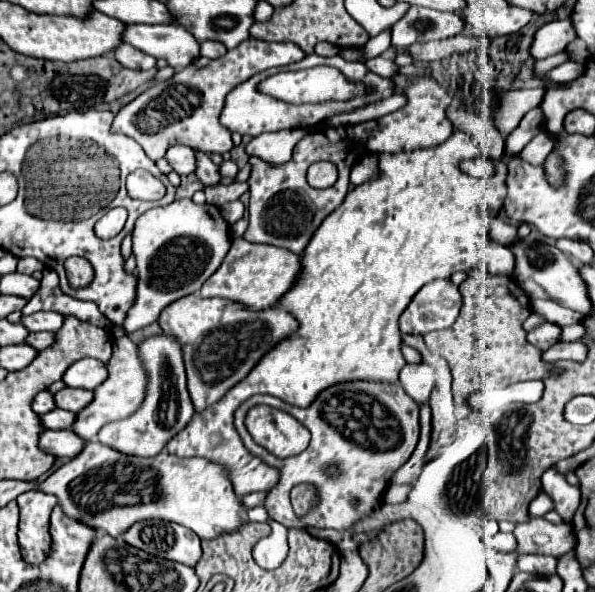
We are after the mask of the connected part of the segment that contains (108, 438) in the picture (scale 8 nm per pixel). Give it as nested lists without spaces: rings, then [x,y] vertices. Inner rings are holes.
[[[151,336],[137,344],[139,360],[147,370],[149,382],[145,388],[145,400],[141,408],[133,412],[133,416],[117,422],[105,424],[97,434],[101,444],[107,444],[123,454],[131,456],[155,456],[161,452],[165,442],[169,442],[177,432],[181,432],[193,418],[195,410],[187,392],[187,378],[185,378],[185,362],[183,362],[183,348],[175,336]]]

